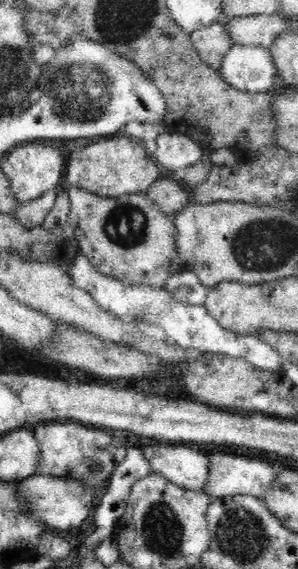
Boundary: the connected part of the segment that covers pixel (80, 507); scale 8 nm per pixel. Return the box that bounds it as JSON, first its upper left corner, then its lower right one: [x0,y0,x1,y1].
[17,474,93,530]

